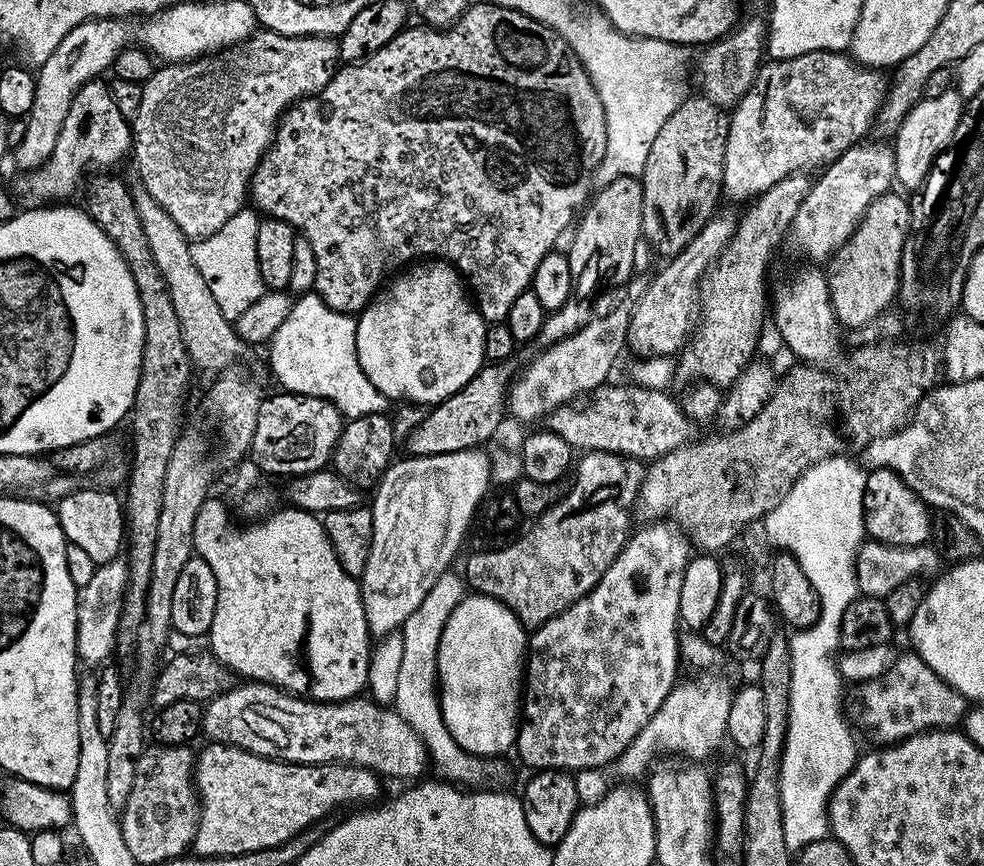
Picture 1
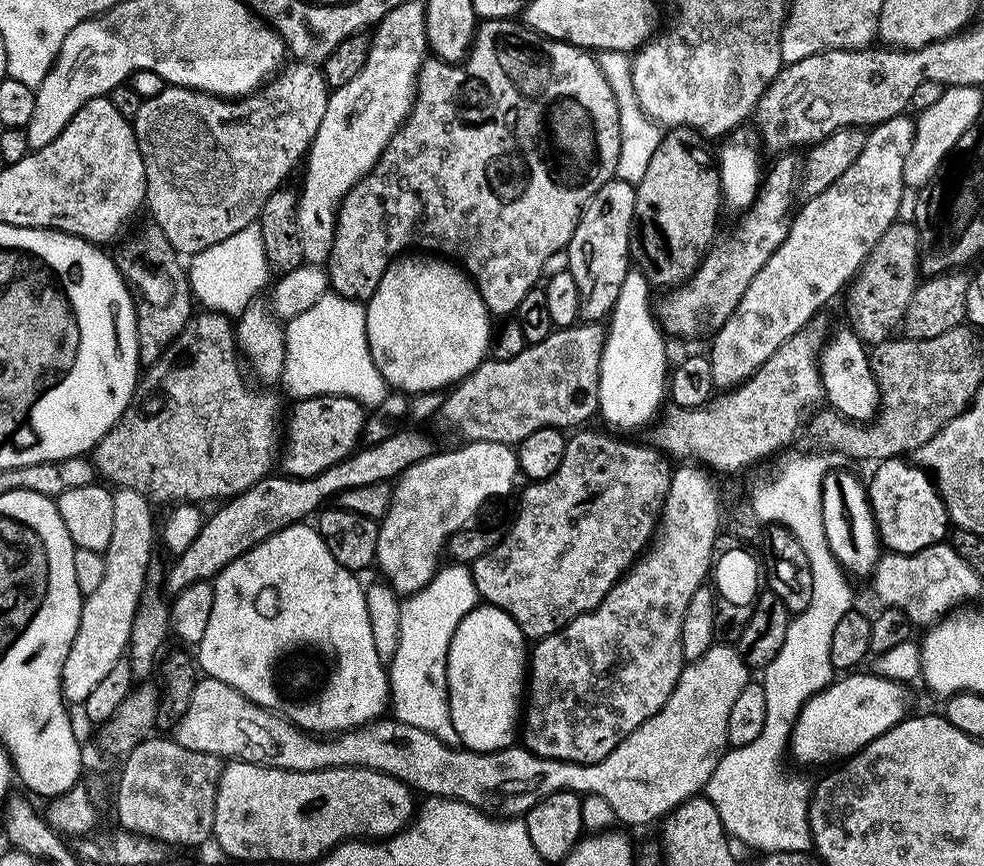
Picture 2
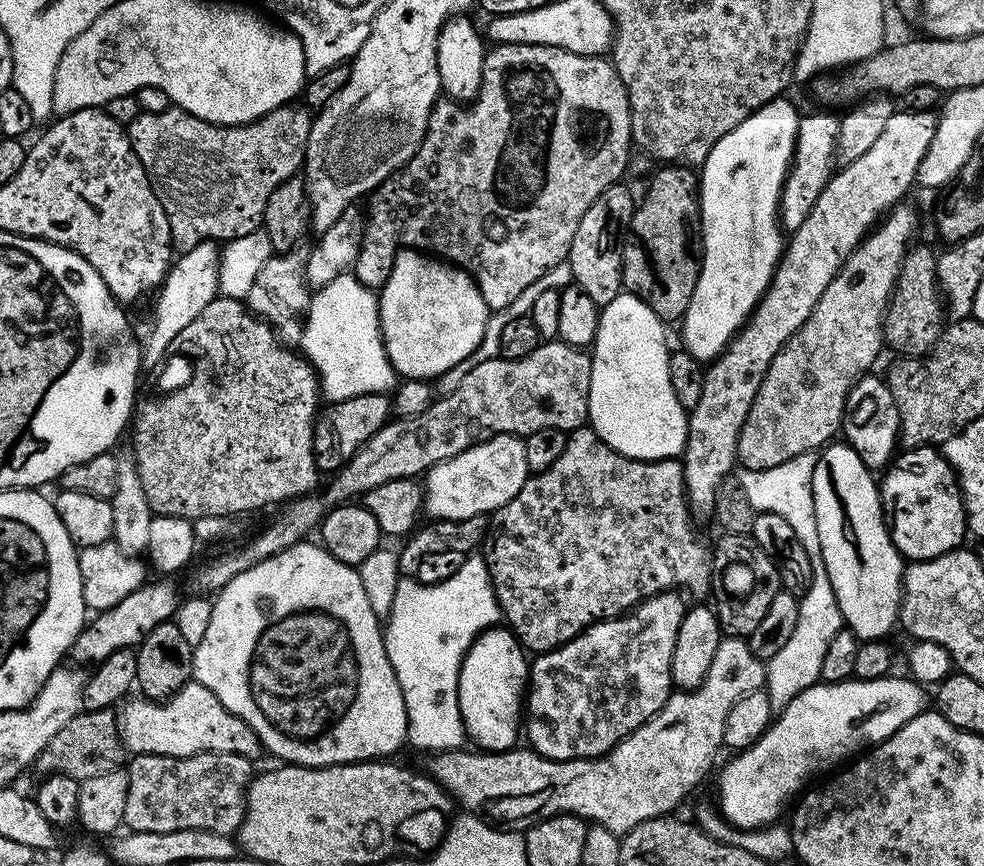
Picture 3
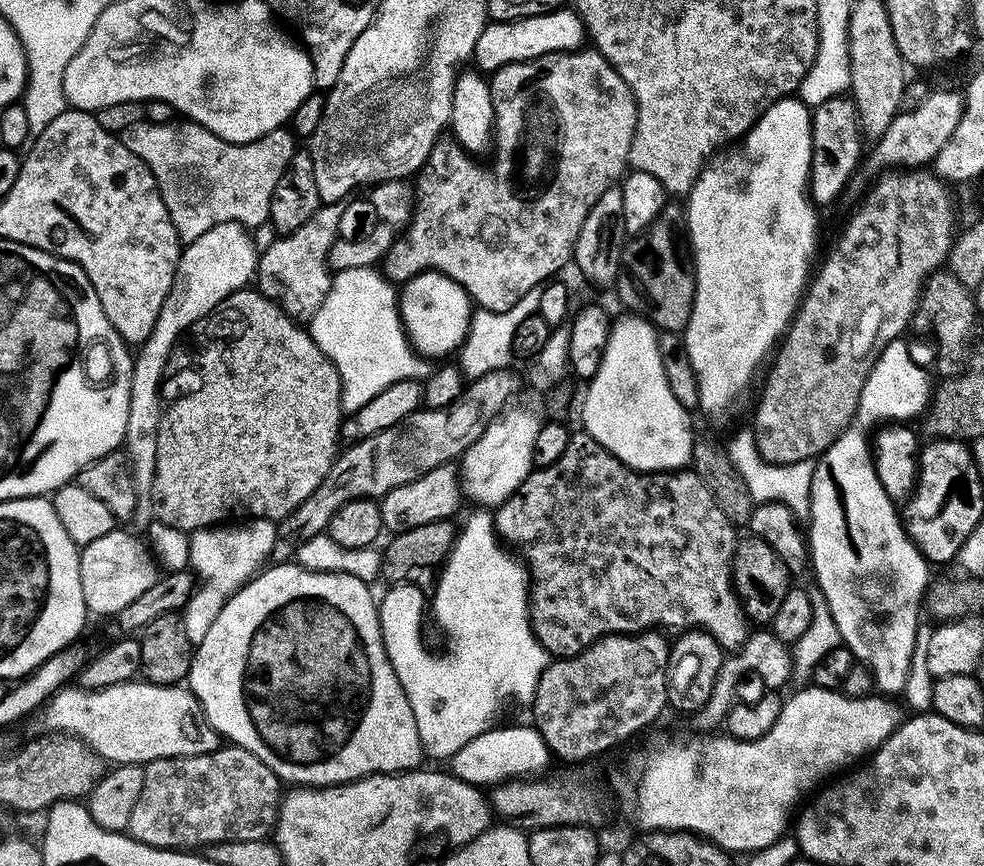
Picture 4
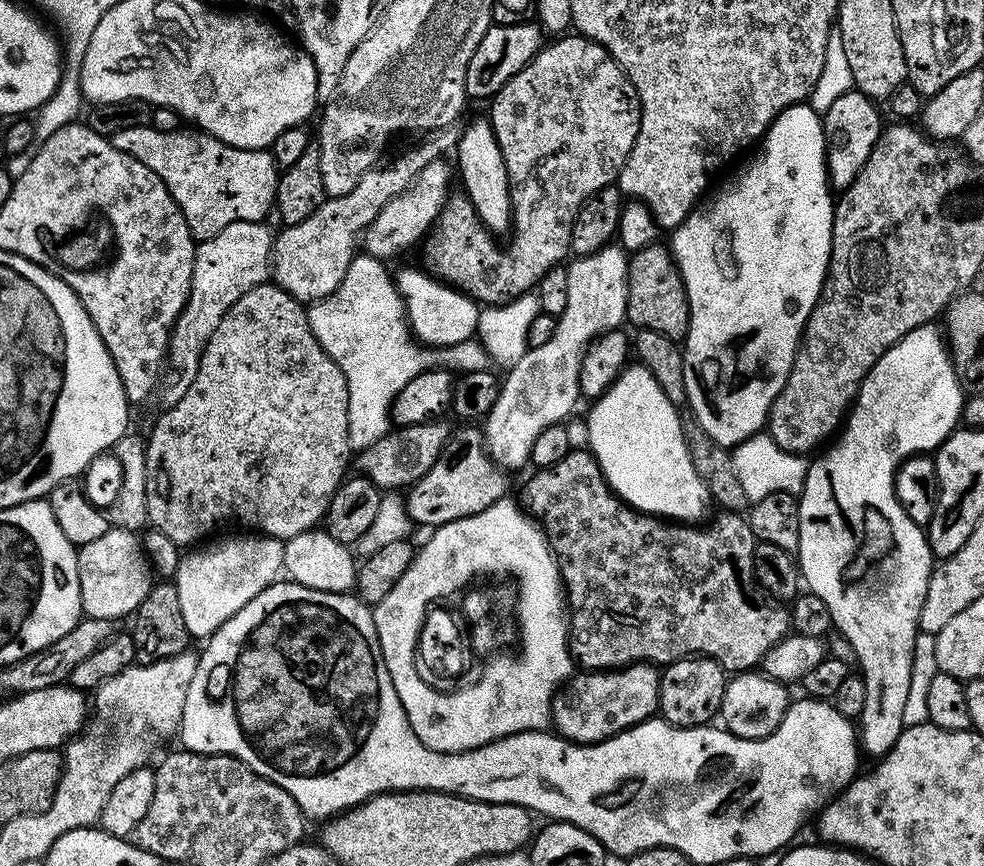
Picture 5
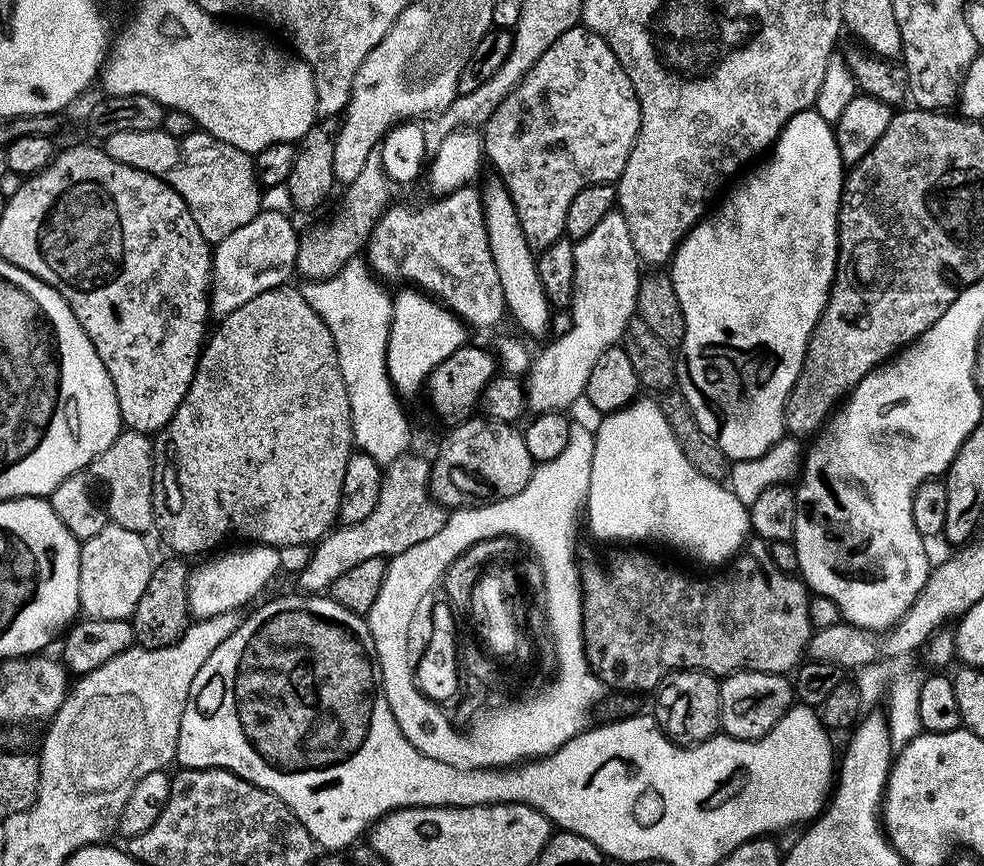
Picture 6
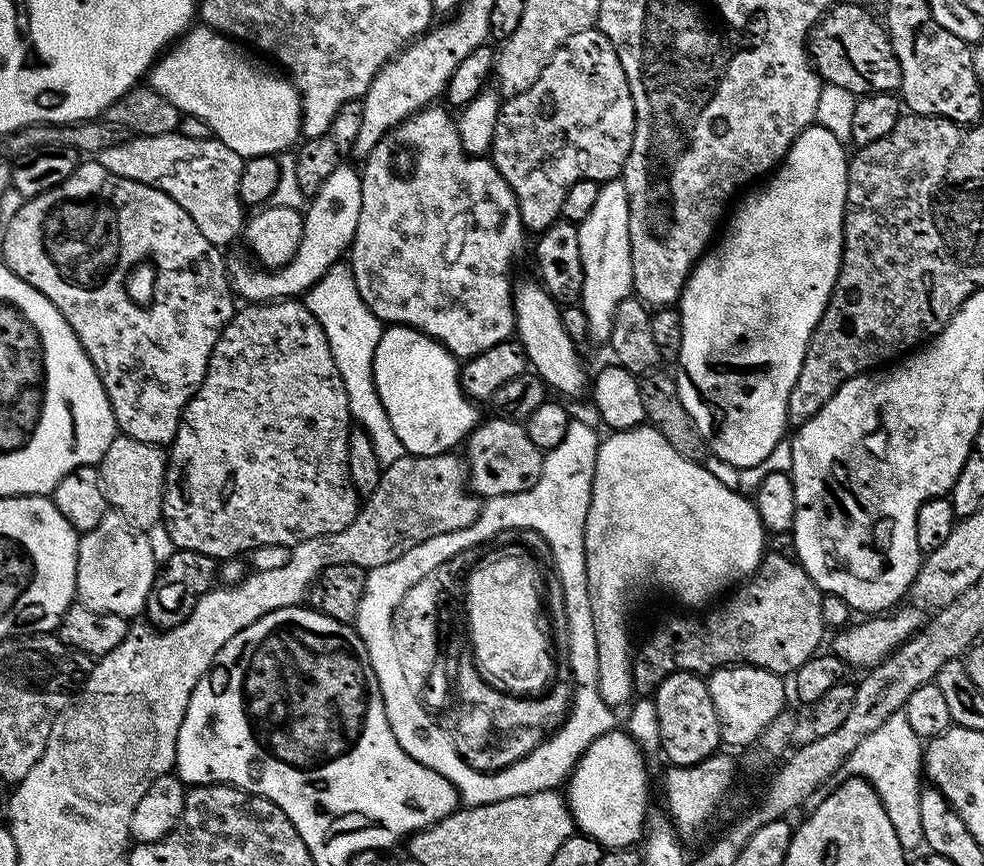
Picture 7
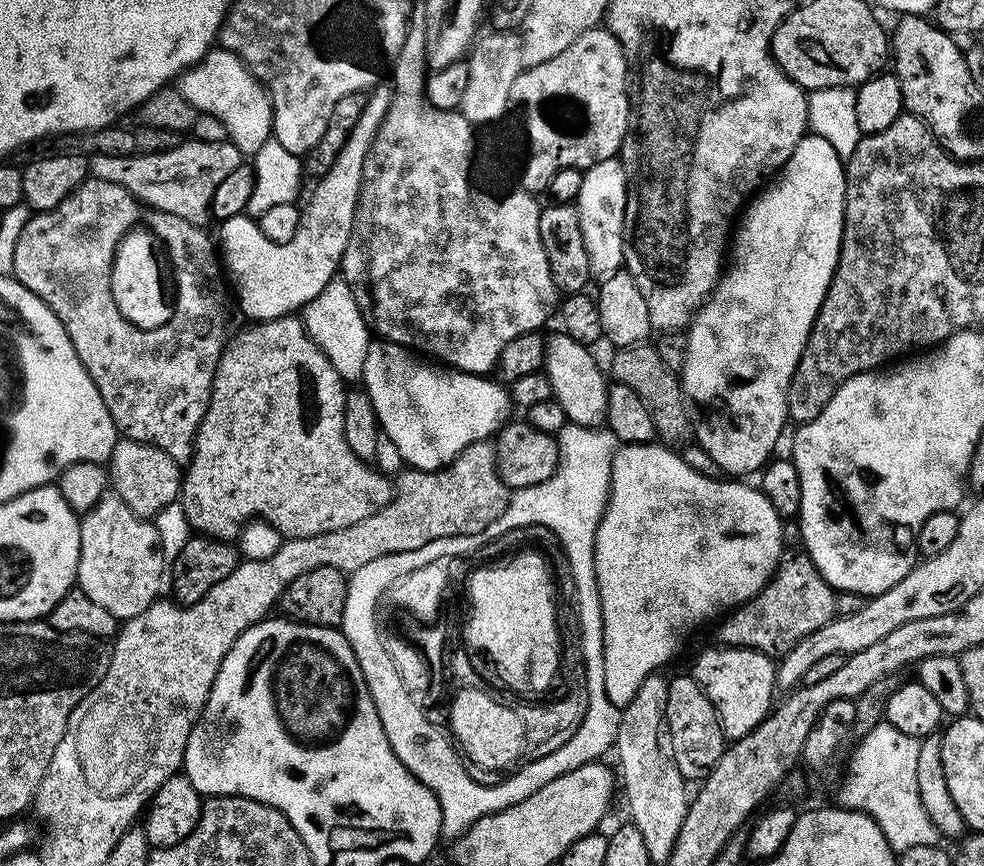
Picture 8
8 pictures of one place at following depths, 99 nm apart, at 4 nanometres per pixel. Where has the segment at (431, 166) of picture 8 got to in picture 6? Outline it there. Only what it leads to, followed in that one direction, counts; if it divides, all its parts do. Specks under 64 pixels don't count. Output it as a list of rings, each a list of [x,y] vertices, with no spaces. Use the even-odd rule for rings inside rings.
[[[477,187],[459,188],[450,195],[432,198],[429,204],[417,207],[393,203],[380,215],[364,252],[369,268],[381,281],[405,280],[405,285],[415,286],[443,304],[469,329],[492,328],[501,317],[505,317],[502,282],[498,282],[498,270],[494,270],[494,258],[490,258],[483,195]]]

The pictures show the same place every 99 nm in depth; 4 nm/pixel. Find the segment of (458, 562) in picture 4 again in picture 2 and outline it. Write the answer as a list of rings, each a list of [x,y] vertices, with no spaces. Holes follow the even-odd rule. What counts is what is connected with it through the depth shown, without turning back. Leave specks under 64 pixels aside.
[[[453,563],[441,567],[425,588],[411,593],[401,603],[398,650],[387,665],[391,715],[406,722],[406,726],[418,726],[418,730],[426,730],[451,745],[457,743],[457,738],[448,709],[446,666],[450,638],[454,638],[458,622],[477,603],[471,567]]]

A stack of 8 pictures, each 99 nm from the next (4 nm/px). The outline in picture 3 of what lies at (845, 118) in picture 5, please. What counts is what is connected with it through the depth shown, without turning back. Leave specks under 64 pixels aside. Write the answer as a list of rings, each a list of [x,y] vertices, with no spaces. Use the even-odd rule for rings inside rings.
[[[816,110],[820,112],[812,112],[801,115],[800,125],[798,126],[798,134],[796,135],[796,149],[792,155],[792,165],[788,167],[788,173],[784,179],[782,186],[782,194],[780,195],[780,227],[785,233],[791,234],[798,230],[798,226],[802,226],[802,222],[806,222],[806,218],[810,214],[810,210],[814,210],[814,202],[818,202],[818,194],[822,194],[822,190],[827,186],[829,180],[834,175],[834,165],[836,161],[836,139],[839,134],[839,124],[841,117],[839,115],[831,116],[831,111]]]

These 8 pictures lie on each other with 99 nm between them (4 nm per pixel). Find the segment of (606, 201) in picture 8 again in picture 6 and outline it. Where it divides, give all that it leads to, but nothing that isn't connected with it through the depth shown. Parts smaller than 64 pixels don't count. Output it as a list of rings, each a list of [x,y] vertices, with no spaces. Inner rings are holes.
[[[613,210],[608,212],[602,222],[598,222],[598,226],[594,226],[594,230],[590,230],[590,234],[586,234],[583,238],[575,241],[576,249],[574,250],[574,294],[572,295],[572,325],[570,331],[567,334],[555,337],[540,353],[535,356],[531,361],[532,369],[529,370],[528,376],[526,375],[526,391],[528,393],[527,407],[531,409],[533,413],[537,412],[554,412],[557,410],[567,409],[567,404],[572,404],[577,399],[578,401],[583,397],[584,387],[586,386],[586,378],[590,378],[590,370],[594,370],[594,362],[598,362],[598,358],[602,358],[602,354],[608,348],[617,347],[621,343],[624,331],[628,325],[629,320],[636,316],[636,295],[638,294],[638,286],[642,279],[642,265],[640,258],[637,256],[634,250],[634,242],[630,238],[630,226],[626,226],[626,218],[619,210]]]

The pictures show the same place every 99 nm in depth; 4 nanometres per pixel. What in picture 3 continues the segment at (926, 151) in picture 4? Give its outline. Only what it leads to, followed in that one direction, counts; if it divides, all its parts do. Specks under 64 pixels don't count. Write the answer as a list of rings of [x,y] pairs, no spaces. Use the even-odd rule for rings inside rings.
[[[896,110],[874,146],[833,175],[818,194],[818,202],[814,202],[806,222],[791,233],[764,297],[728,347],[707,365],[698,406],[688,412],[688,437],[682,453],[684,488],[697,517],[713,515],[716,489],[737,467],[738,438],[770,362],[774,362],[774,354],[810,318],[814,306],[826,294],[826,286],[834,282],[852,251],[917,183],[918,166],[922,166],[922,158],[926,158],[926,150],[934,142],[936,117],[935,111]]]

